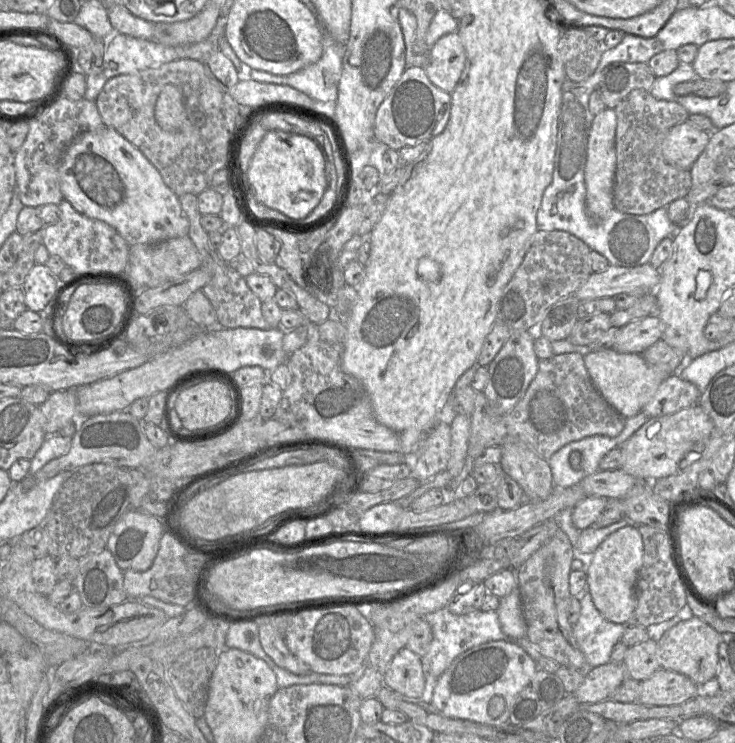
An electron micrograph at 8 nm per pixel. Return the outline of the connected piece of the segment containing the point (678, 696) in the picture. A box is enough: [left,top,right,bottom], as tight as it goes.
[638,668,698,706]

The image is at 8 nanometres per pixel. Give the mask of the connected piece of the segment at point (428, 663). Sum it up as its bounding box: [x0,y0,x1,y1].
[422,607,542,678]

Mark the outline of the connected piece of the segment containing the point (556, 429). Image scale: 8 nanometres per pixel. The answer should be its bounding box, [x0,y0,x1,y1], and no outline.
[467,352,626,460]

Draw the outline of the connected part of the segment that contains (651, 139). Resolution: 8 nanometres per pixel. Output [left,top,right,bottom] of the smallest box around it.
[614,89,693,215]

